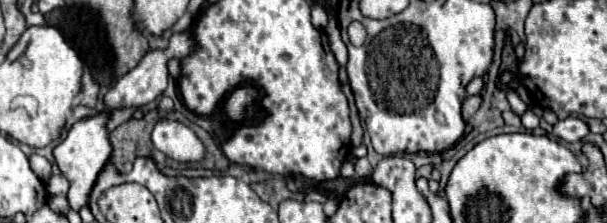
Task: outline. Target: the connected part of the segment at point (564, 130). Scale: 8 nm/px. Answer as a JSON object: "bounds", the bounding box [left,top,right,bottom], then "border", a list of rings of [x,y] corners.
{"bounds":[554,115,590,143],"border":[[[572,115],[556,121],[556,125],[554,125],[554,135],[568,141],[568,143],[582,141],[588,133],[590,133],[588,125],[580,117],[572,117]]]}

